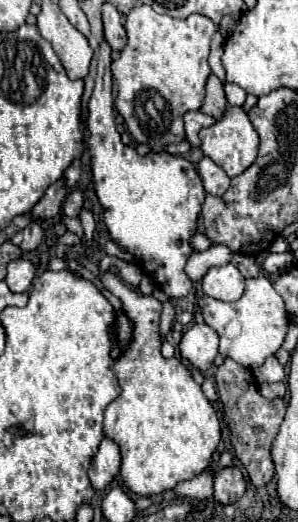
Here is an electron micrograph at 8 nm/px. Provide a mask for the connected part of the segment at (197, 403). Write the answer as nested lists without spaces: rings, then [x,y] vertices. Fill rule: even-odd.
[[[83,261],[85,269],[89,269],[95,277],[101,279],[103,287],[123,301],[123,311],[133,321],[133,341],[127,351],[113,363],[113,371],[121,383],[121,395],[111,401],[105,409],[105,427],[103,433],[119,443],[121,449],[121,477],[125,485],[137,495],[159,495],[163,491],[173,489],[181,481],[189,481],[207,469],[211,457],[221,441],[221,425],[217,413],[209,399],[203,395],[201,385],[197,385],[187,371],[187,367],[179,359],[163,359],[161,355],[161,337],[159,337],[159,315],[161,315],[161,301],[153,295],[143,295],[131,291],[127,285],[121,283],[117,275],[111,271],[101,273],[97,263]]]

